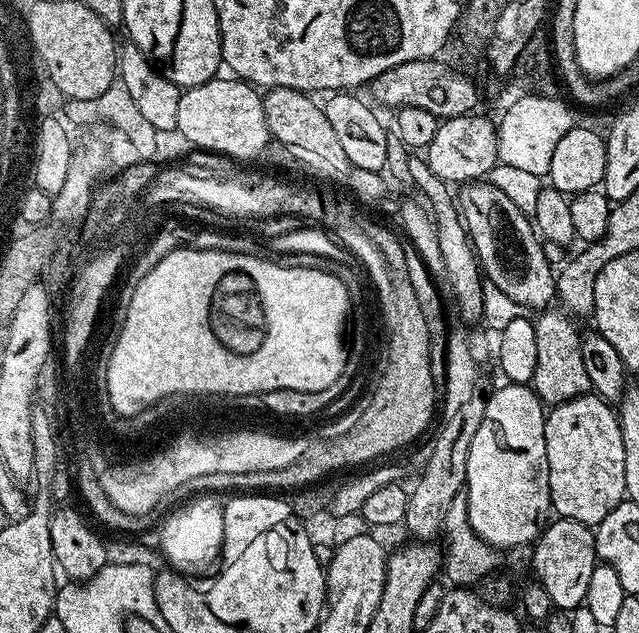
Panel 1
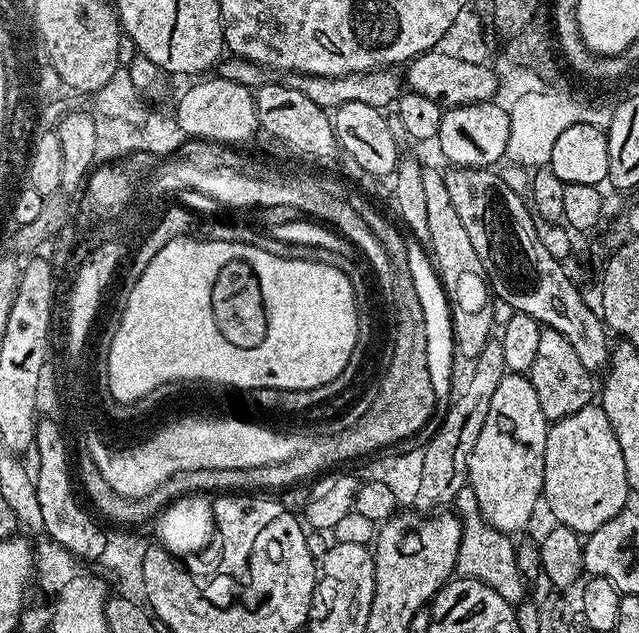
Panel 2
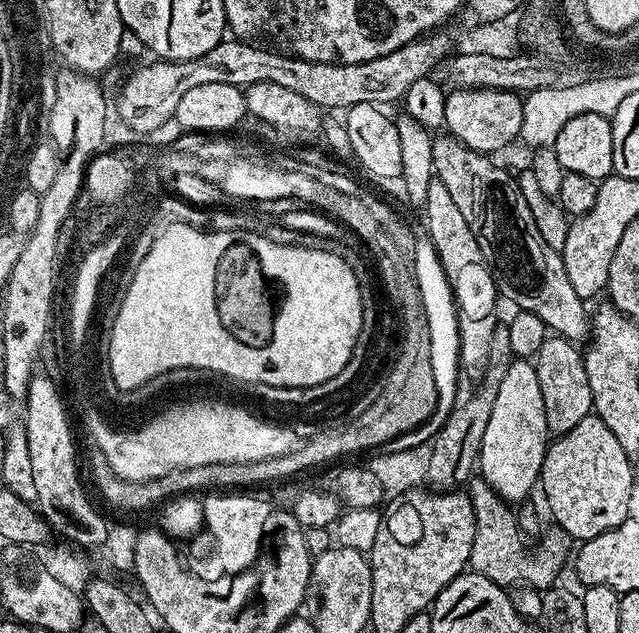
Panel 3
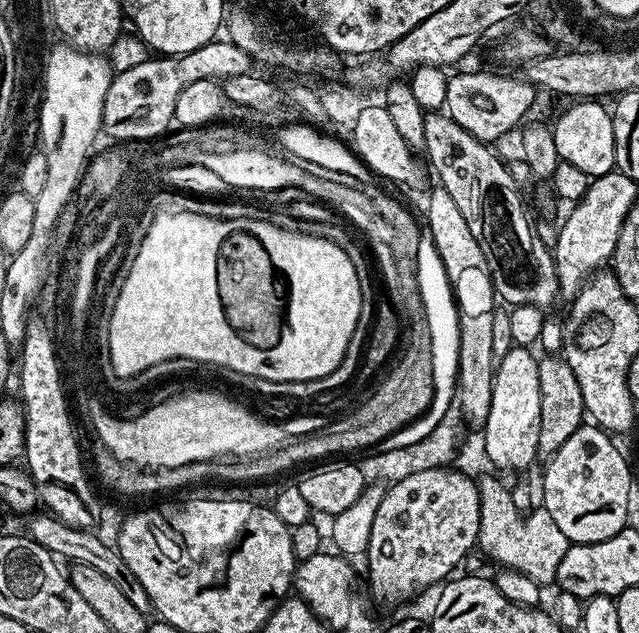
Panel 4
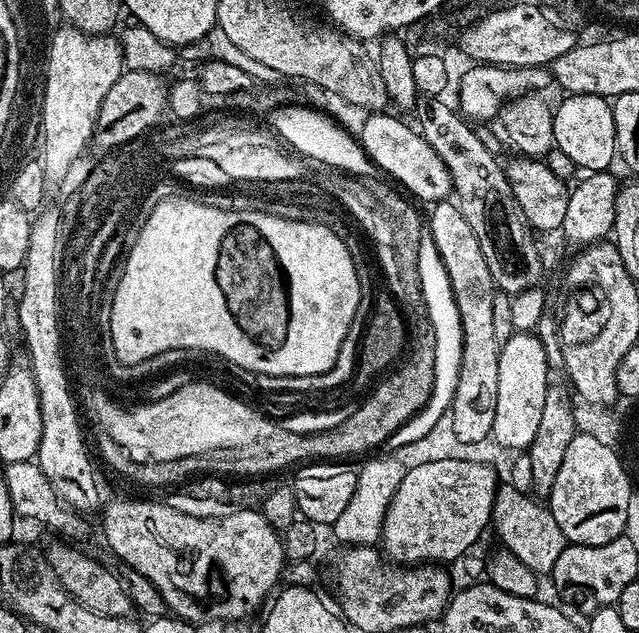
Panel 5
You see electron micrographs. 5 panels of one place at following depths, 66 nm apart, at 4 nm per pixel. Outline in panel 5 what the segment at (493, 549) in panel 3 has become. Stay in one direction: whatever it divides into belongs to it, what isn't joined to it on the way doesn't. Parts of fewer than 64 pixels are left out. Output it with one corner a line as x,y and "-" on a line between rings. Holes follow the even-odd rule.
501,483
497,487
490,528
496,531
497,538
501,540
499,543
530,570
537,574
550,574
554,570
554,562
558,562
558,554
562,554
566,547
566,541
558,522
554,522
552,511
539,499
525,492
519,492
512,484

